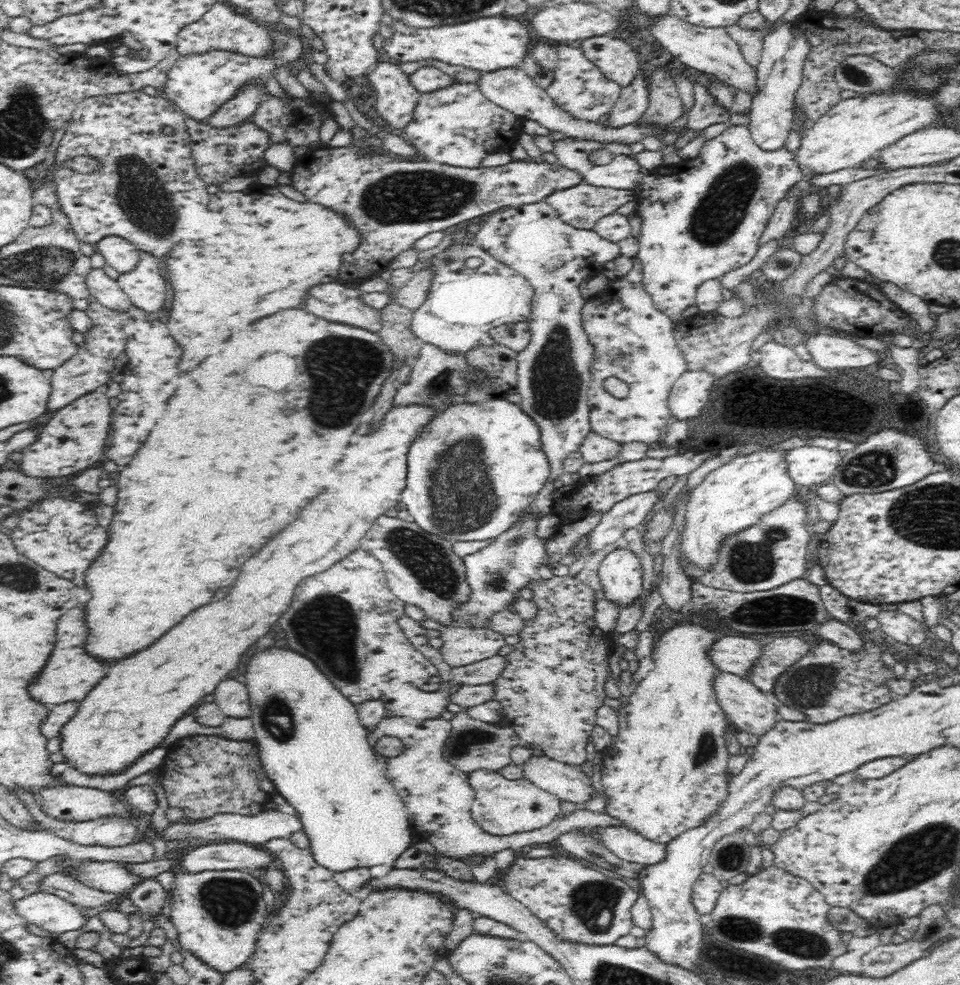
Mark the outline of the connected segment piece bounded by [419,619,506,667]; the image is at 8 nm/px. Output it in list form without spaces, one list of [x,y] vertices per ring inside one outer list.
[[[426,619],[419,621],[425,629],[441,631],[443,645],[441,657],[451,667],[464,666],[497,655],[506,645],[504,635],[485,627],[442,626],[439,622]]]

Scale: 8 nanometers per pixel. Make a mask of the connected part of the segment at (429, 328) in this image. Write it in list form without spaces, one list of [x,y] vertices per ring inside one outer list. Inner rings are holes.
[[[458,240],[444,249],[439,254],[436,254],[429,260],[426,266],[432,267],[433,277],[429,286],[425,301],[413,312],[411,320],[412,333],[421,343],[433,344],[441,348],[444,352],[450,354],[466,355],[472,348],[476,346],[494,346],[497,344],[490,337],[489,331],[496,329],[510,322],[527,322],[529,321],[532,299],[533,286],[520,273],[502,262],[499,262],[494,256],[491,256],[484,249],[476,245],[472,240],[469,243],[460,243]],[[468,258],[480,258],[483,261],[482,266],[474,270],[464,267],[464,262]]]

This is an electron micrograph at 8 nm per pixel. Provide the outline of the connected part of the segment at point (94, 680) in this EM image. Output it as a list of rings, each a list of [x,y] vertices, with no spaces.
[[[72,608],[68,614],[64,614],[58,622],[56,630],[56,646],[42,668],[40,676],[28,686],[28,692],[32,700],[42,702],[42,704],[64,704],[64,702],[80,702],[84,696],[106,676],[104,668],[106,664],[90,658],[84,650],[84,640],[86,640],[86,630],[84,630],[84,608]]]

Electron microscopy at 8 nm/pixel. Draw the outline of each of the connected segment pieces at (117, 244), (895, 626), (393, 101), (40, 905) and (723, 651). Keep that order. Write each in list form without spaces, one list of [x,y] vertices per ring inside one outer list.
[[[106,236],[95,244],[95,252],[106,258],[106,264],[116,272],[126,274],[134,270],[140,261],[141,251],[125,238]]]
[[[881,610],[876,616],[879,628],[885,632],[892,642],[902,642],[910,646],[922,644],[926,638],[924,623],[914,620],[900,611]]]
[[[380,33],[374,36],[374,47],[381,55],[381,60],[376,62],[374,70],[366,74],[366,78],[371,81],[371,84],[376,90],[376,103],[374,109],[381,117],[380,122],[390,132],[404,132],[405,126],[412,120],[414,108],[420,100],[422,93],[410,83],[408,75],[406,75],[396,62],[390,62],[385,60],[383,52],[381,51],[383,46],[384,37]]]
[[[38,891],[19,900],[12,900],[16,913],[30,924],[36,924],[48,932],[72,932],[86,924],[82,907],[70,903],[55,894]]]
[[[726,635],[714,641],[707,653],[718,671],[747,679],[762,649],[758,639]]]

